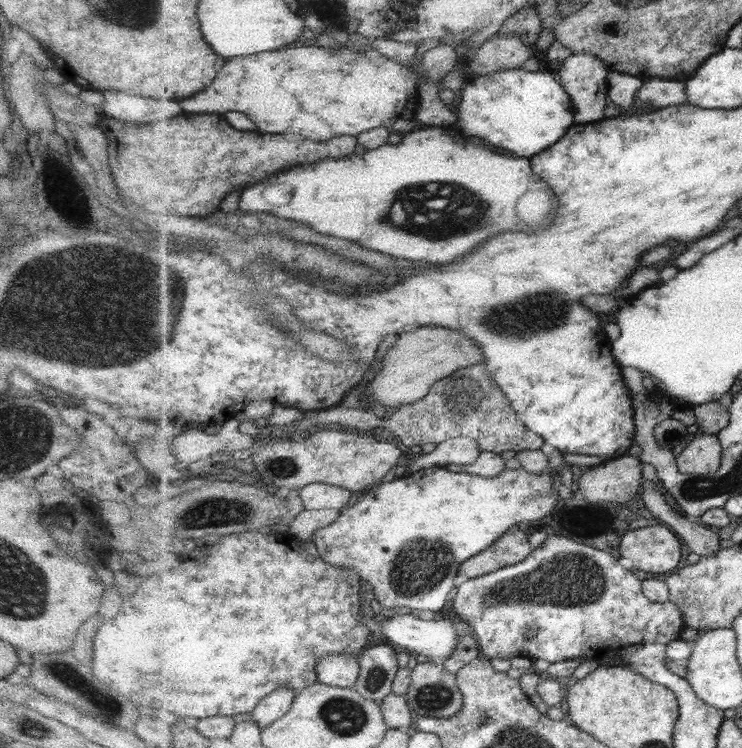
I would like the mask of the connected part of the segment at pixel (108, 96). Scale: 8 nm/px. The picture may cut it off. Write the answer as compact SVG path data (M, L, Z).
M107 90L103 92L105 102L102 112L105 116L111 116L115 120L123 122L153 122L159 118L173 118L179 116L183 110L173 100L153 100L153 98L141 98L141 96L127 96L123 92Z

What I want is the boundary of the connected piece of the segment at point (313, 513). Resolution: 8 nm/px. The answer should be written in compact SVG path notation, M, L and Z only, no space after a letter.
M323 508L323 510L304 509L294 521L291 522L288 531L299 543L313 542L315 532L321 528L327 528L341 517L342 510L335 508Z

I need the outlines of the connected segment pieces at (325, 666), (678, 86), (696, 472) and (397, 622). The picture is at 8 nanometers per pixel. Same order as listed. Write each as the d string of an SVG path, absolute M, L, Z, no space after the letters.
M352 654L325 655L318 660L316 673L319 683L353 688L359 678L360 662Z
M649 78L649 80L646 80L639 89L638 98L657 106L659 109L684 105L689 102L685 83L663 78Z
M695 435L675 460L689 476L711 475L722 465L722 442L718 435Z
M396 614L381 622L382 633L391 645L430 658L447 658L457 649L459 636L454 622L436 617L421 620L407 614Z

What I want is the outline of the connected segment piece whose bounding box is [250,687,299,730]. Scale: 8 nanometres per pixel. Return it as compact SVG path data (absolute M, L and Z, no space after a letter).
M289 687L278 688L274 693L259 701L257 708L251 713L250 717L262 730L266 729L291 710L298 693L297 689Z

